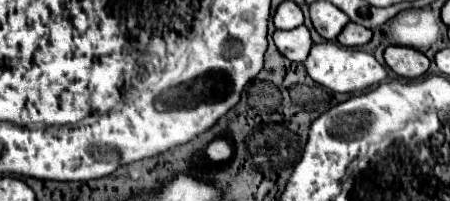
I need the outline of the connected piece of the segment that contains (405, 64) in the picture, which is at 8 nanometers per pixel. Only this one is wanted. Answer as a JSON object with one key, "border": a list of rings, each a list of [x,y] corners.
{"border":[[[389,45],[385,49],[385,63],[401,77],[415,79],[421,77],[429,69],[429,59],[411,47],[401,47],[401,45]]]}

